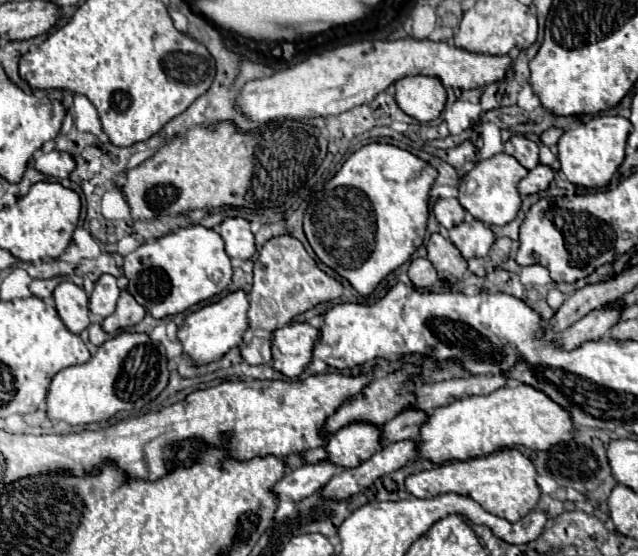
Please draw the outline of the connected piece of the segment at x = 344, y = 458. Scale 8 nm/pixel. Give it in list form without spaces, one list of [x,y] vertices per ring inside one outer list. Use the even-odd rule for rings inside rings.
[[[350,423],[336,431],[326,443],[326,461],[352,469],[370,459],[380,449],[380,427],[370,423]]]

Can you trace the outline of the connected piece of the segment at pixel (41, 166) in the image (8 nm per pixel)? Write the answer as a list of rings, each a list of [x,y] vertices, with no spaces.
[[[50,151],[50,153],[42,155],[42,157],[38,157],[34,161],[34,167],[36,167],[36,171],[40,171],[44,175],[50,175],[54,179],[64,179],[74,171],[76,163],[68,153]]]

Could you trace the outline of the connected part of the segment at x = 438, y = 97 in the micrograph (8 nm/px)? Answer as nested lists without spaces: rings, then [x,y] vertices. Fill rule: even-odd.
[[[404,77],[396,81],[396,103],[410,117],[426,123],[434,121],[447,100],[446,89],[436,77]]]

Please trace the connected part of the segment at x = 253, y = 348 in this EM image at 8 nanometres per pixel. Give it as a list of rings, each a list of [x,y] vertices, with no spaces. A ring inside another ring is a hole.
[[[254,337],[250,345],[240,347],[240,353],[250,365],[272,365],[272,341],[266,337]]]

